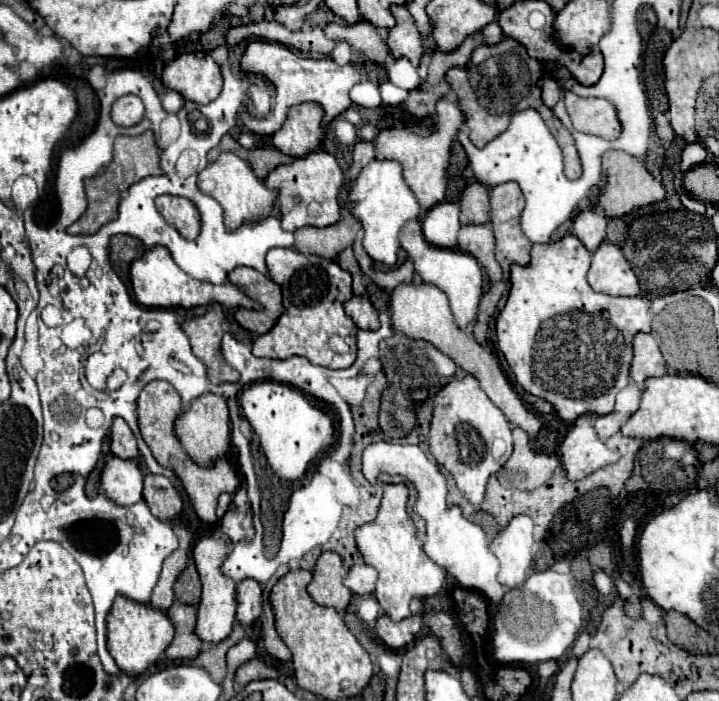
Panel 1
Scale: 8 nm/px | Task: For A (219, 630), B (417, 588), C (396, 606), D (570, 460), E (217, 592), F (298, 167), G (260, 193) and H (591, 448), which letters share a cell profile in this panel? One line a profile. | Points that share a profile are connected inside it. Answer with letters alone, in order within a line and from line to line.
A E
B C
D H
F
G

